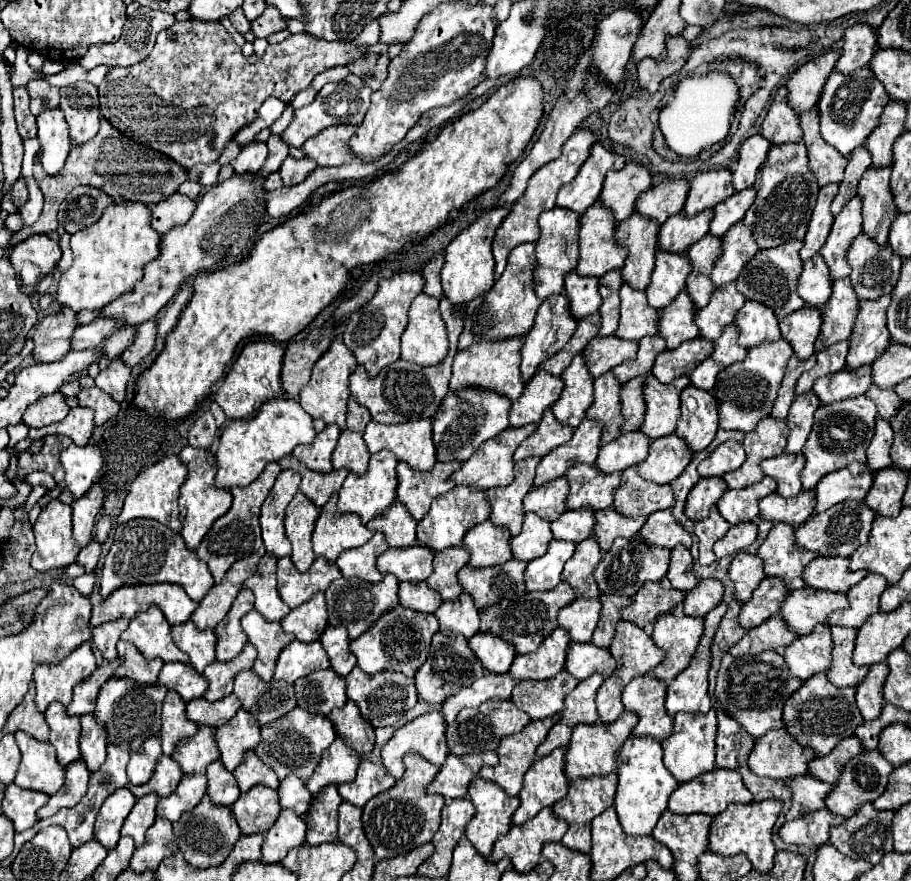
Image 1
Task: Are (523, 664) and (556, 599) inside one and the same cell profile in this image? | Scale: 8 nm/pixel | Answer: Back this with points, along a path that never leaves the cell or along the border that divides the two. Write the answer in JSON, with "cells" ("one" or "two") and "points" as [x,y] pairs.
{"cells":"two","points":[[519,654],[537,651],[540,643],[559,626]]}

